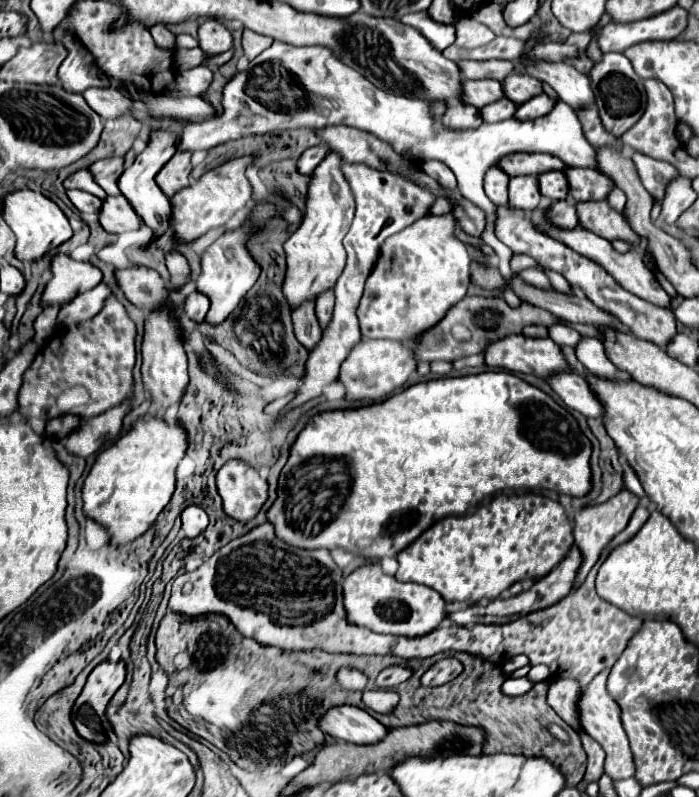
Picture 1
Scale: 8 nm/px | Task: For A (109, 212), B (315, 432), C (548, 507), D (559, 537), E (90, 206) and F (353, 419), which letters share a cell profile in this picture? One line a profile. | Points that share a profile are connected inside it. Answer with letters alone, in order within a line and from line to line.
A
B F
C D
E

